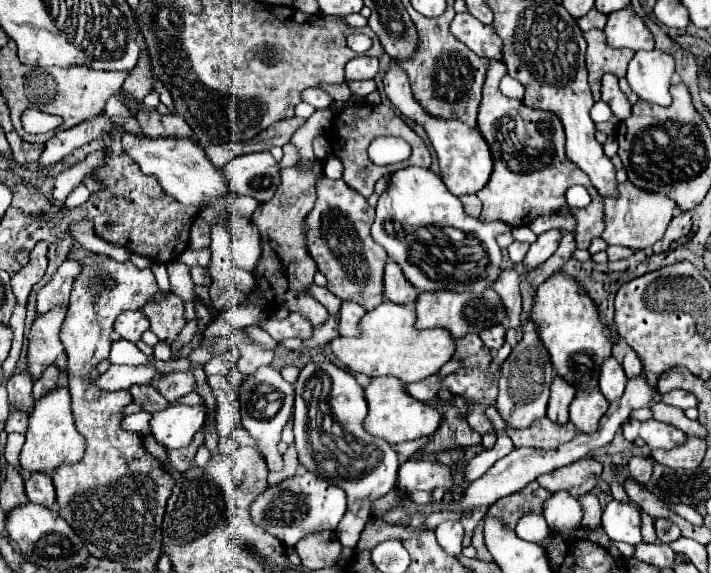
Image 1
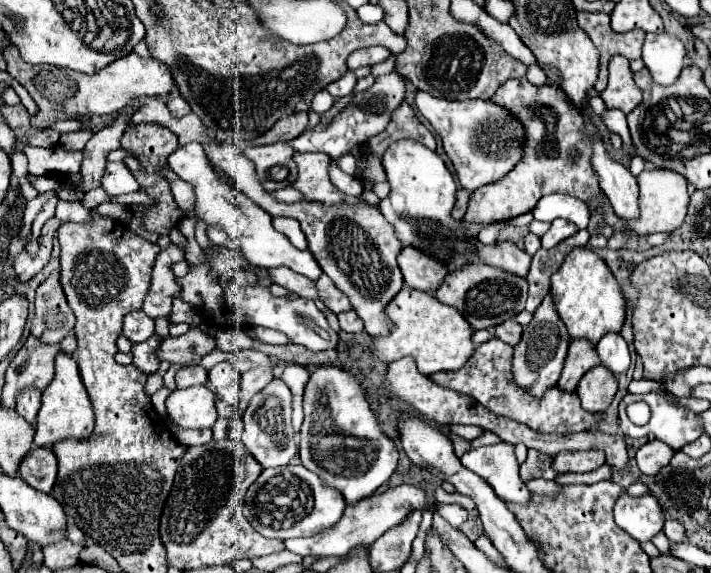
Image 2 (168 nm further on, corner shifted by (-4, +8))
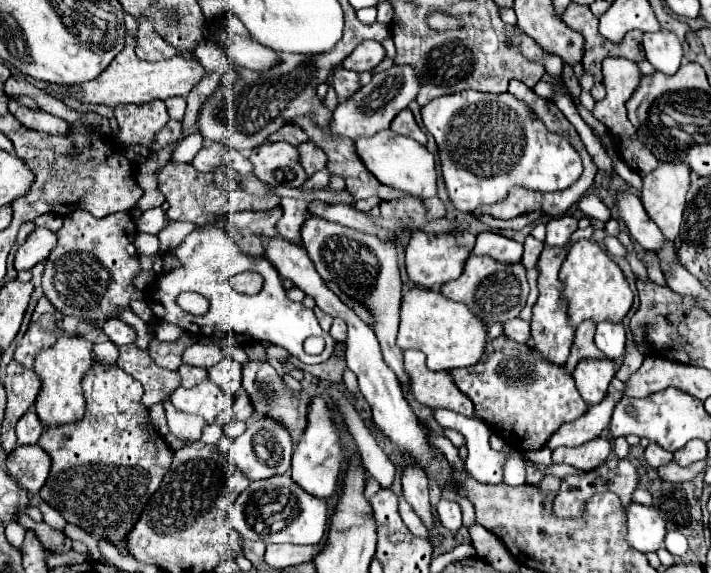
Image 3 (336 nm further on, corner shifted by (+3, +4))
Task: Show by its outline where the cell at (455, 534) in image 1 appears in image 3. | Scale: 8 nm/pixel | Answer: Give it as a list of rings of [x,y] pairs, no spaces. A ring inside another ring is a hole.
[[[440,500],[436,510],[438,510],[438,520],[444,528],[456,532],[462,526],[462,512],[460,512],[460,506],[456,502]]]

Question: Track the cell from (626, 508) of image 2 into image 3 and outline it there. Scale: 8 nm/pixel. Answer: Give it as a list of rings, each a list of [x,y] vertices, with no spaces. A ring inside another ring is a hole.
[[[632,502],[624,506],[626,514],[626,542],[640,552],[656,552],[666,536],[666,524],[652,506]]]

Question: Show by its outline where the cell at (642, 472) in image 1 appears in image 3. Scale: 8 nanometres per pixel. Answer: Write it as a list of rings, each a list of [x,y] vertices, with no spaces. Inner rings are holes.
[[[650,444],[650,446],[644,450],[644,460],[648,462],[650,468],[656,470],[656,468],[668,464],[668,462],[672,460],[672,454],[666,452],[666,450],[664,450],[662,446],[658,446],[658,444]]]

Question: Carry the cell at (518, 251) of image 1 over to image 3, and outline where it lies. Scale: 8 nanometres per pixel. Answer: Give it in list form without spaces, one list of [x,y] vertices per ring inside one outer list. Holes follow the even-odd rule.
[[[528,236],[528,238],[526,238],[526,242],[524,242],[524,256],[522,256],[522,264],[524,264],[526,268],[532,268],[532,266],[536,264],[536,260],[538,260],[538,256],[540,256],[542,248],[544,248],[544,244],[542,244],[540,240],[536,240],[536,238]]]

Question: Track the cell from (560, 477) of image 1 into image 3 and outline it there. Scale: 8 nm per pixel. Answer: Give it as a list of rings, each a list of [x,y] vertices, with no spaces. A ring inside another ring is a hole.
[[[596,438],[578,448],[556,448],[552,452],[552,462],[554,464],[570,464],[576,470],[590,472],[590,470],[598,468],[602,462],[606,462],[610,450],[612,450],[612,444],[608,440]]]

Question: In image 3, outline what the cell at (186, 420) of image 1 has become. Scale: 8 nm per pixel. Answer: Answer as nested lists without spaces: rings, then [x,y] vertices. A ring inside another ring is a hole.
[[[204,380],[202,384],[194,386],[194,388],[180,386],[170,396],[170,402],[174,404],[176,410],[202,416],[206,424],[214,424],[216,416],[232,404],[232,398],[228,398],[222,390],[214,388],[214,384],[210,380]]]

